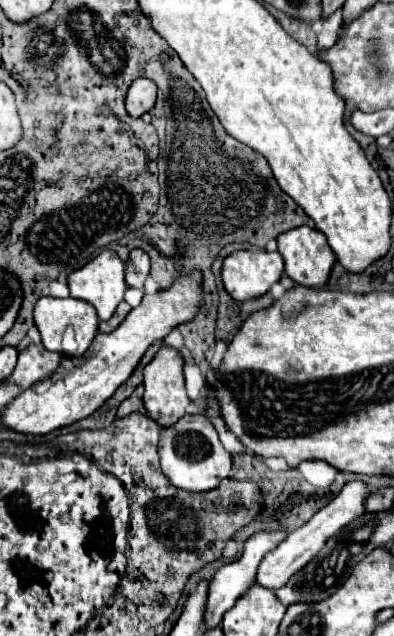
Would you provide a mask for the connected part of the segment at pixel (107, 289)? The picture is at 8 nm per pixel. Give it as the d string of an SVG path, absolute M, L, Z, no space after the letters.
M106 249L96 255L82 269L76 269L68 275L70 295L74 299L88 301L96 307L102 321L110 319L124 297L124 263L116 251Z

